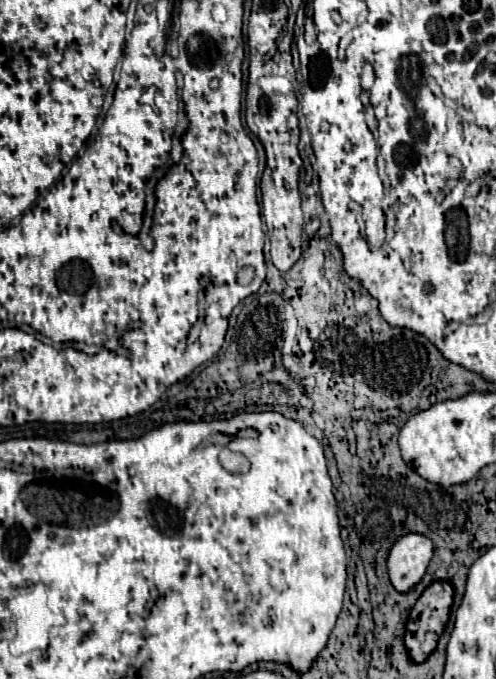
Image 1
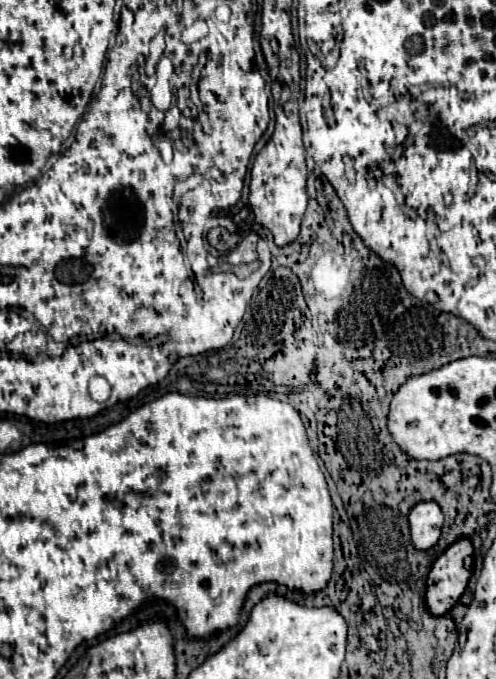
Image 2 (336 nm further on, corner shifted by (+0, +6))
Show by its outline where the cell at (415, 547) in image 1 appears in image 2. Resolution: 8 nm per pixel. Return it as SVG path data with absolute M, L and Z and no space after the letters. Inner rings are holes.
M419 502L413 506L409 514L411 524L411 540L415 548L429 550L437 544L443 526L443 512L437 502Z

